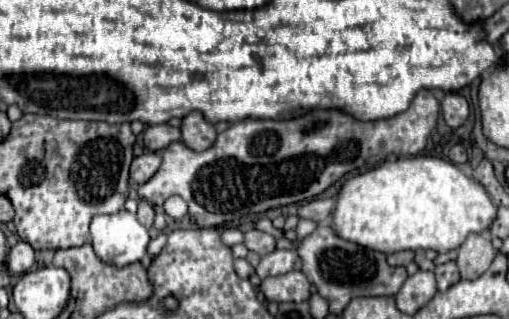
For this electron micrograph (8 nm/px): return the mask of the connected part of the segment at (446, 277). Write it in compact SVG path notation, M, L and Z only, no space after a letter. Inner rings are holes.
M449 261L449 263L445 263L445 265L437 265L435 277L437 277L437 289L439 289L439 291L445 291L445 289L449 289L451 285L455 285L455 283L459 281L459 271L457 271L455 261Z

